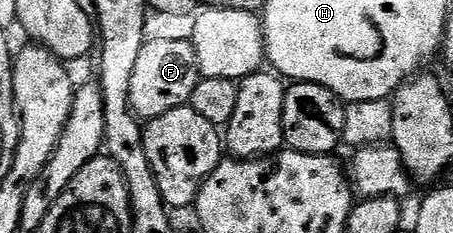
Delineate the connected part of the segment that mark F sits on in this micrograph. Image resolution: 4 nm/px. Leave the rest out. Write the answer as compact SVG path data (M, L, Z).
M156 38L145 41L142 52L138 52L138 64L134 64L134 76L130 80L130 104L136 117L141 120L157 118L174 108L191 103L194 88L201 80L196 53L191 41L180 38Z

